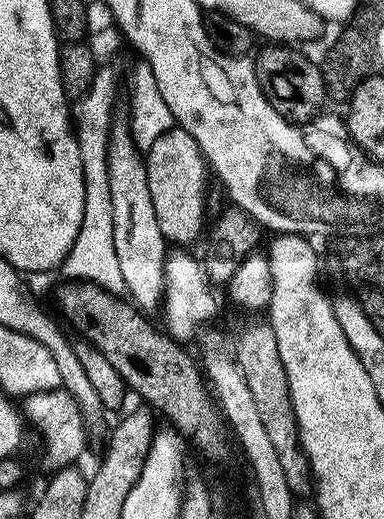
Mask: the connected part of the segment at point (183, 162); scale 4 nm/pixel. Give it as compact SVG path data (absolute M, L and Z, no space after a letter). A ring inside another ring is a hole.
M175 127L159 137L145 154L148 189L155 206L156 221L169 244L192 245L204 229L206 189L210 168L199 143L186 130Z

